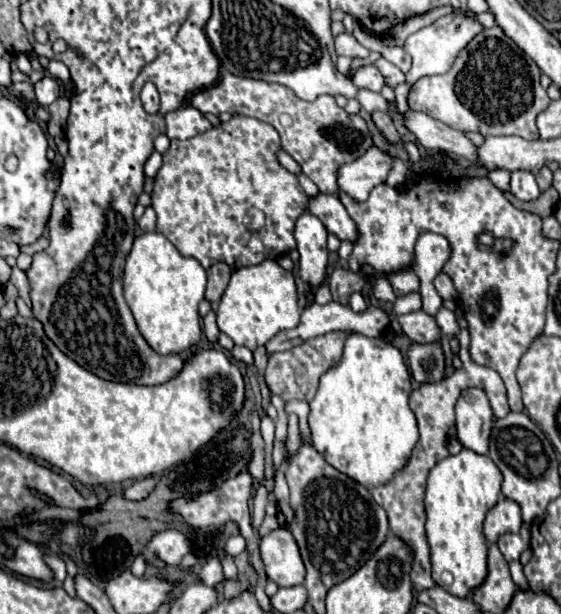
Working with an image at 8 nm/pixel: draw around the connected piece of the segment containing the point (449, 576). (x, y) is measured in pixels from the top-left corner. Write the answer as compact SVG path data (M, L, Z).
M462 449L434 465L426 487L426 533L432 553L432 577L434 581L456 597L466 597L484 581L488 573L486 553L488 545L482 535L482 523L486 513L496 505L500 497L502 473L488 455L476 455Z

